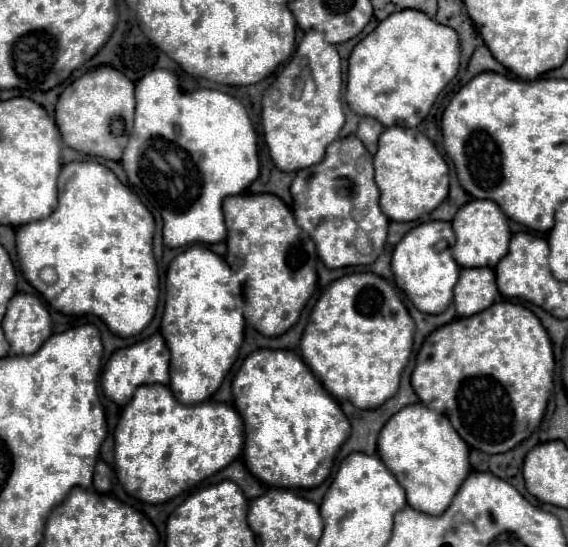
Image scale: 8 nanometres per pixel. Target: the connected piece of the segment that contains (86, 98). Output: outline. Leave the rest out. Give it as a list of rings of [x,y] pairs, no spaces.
[[[98,66],[66,86],[58,98],[54,116],[66,146],[80,154],[120,160],[132,134],[134,82],[112,66]]]

